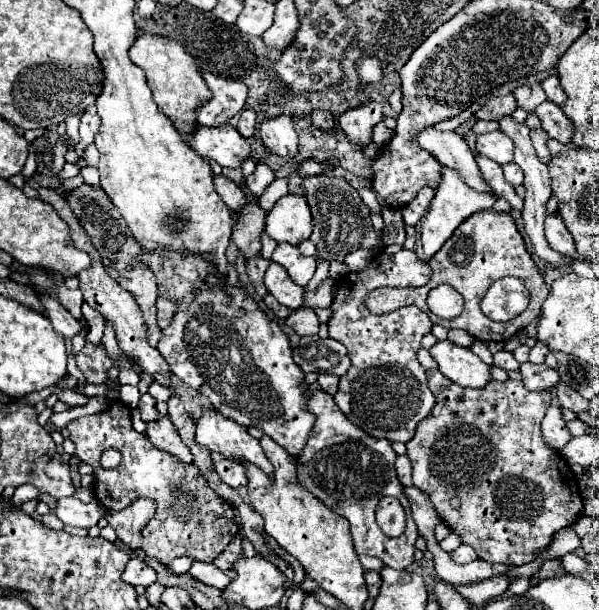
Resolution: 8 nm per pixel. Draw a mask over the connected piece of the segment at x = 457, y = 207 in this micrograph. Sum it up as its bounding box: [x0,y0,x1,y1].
[420,167,496,261]

